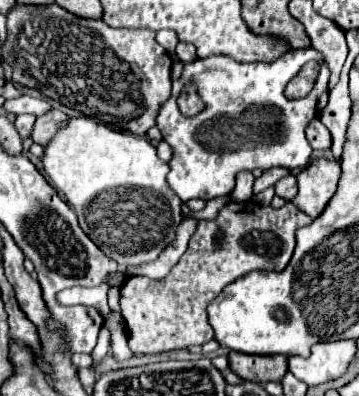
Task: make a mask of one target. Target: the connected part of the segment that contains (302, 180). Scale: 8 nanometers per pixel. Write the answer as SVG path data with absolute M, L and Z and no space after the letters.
M314 159L304 171L296 175L298 179L298 195L292 199L292 203L316 219L328 201L334 197L338 189L342 169L338 163L332 163L328 159Z

